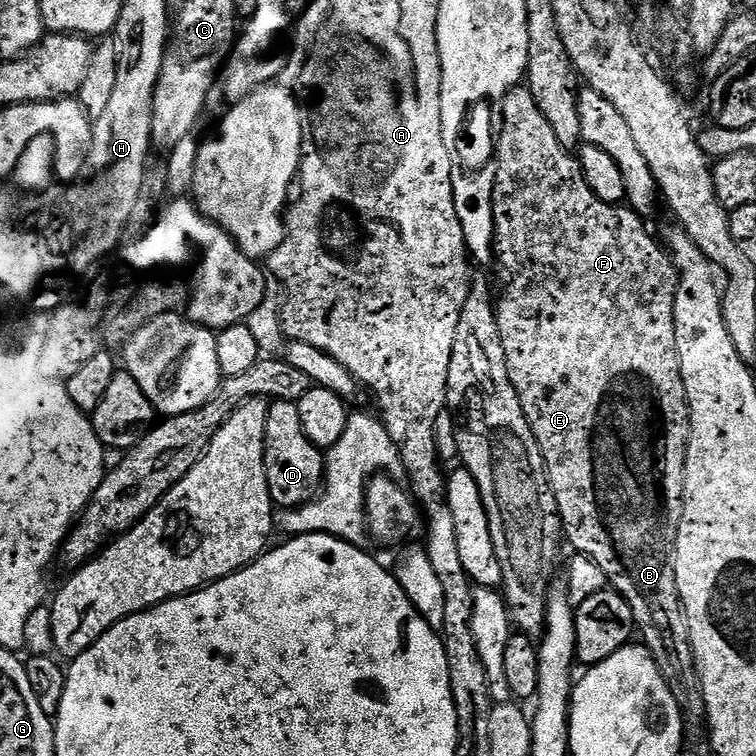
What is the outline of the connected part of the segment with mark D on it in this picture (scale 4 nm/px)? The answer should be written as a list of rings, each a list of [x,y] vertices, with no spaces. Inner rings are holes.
[[[276,402],[267,415],[266,470],[272,502],[284,510],[297,510],[320,496],[326,484],[326,456],[304,432],[302,412],[297,405]]]

